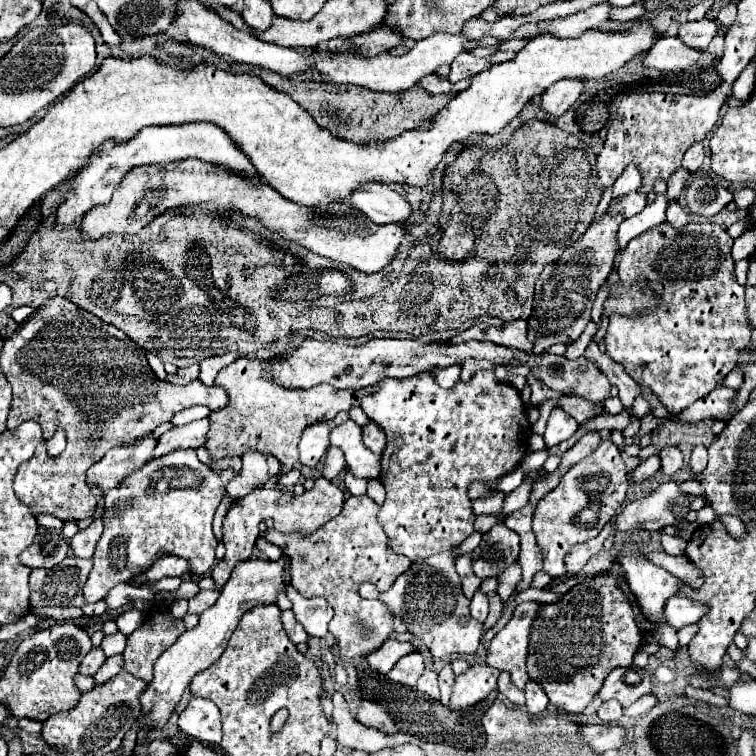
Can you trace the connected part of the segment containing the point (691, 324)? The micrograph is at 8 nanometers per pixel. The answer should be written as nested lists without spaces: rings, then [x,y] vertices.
[[[668,222],[650,228],[638,238],[630,240],[622,262],[618,268],[622,286],[650,286],[660,296],[658,308],[648,314],[636,316],[610,316],[610,326],[604,336],[608,356],[622,364],[626,372],[636,380],[652,388],[660,402],[672,412],[678,414],[696,400],[708,396],[716,386],[724,382],[728,372],[736,366],[740,352],[750,344],[754,326],[748,320],[744,288],[736,282],[734,260],[730,256],[732,238],[718,224],[710,222],[692,222],[676,230]]]

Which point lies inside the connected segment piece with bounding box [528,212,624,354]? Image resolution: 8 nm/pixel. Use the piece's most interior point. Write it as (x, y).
(565, 291)

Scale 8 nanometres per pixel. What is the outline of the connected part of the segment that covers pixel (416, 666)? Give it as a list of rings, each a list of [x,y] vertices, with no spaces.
[[[412,652],[396,662],[396,666],[388,672],[388,680],[406,684],[406,686],[416,686],[418,678],[424,672],[424,660],[420,652]]]

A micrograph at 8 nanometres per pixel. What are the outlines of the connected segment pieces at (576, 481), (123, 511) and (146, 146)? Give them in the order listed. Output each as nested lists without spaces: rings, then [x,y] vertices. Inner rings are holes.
[[[602,440],[596,452],[592,452],[580,464],[572,466],[570,472],[564,474],[560,484],[542,500],[538,500],[534,508],[532,530],[542,552],[542,570],[552,578],[562,578],[566,574],[566,554],[570,552],[570,548],[592,540],[604,528],[604,524],[608,524],[618,514],[626,498],[626,490],[628,472],[624,460],[620,458],[620,450],[612,444],[612,440]],[[582,510],[590,510],[590,522],[578,520]]]
[[[186,448],[186,450],[174,450],[166,456],[148,460],[142,468],[134,470],[128,478],[124,478],[116,488],[108,490],[104,494],[104,514],[102,514],[104,532],[92,556],[94,568],[84,584],[86,602],[98,602],[116,584],[130,582],[134,576],[148,570],[160,552],[184,558],[188,562],[188,572],[194,576],[208,574],[216,562],[214,558],[216,536],[212,532],[212,518],[218,504],[226,496],[226,486],[234,478],[236,478],[236,472],[232,468],[226,468],[224,472],[216,472],[214,468],[198,460],[196,450]]]
[[[180,124],[180,126],[150,126],[144,128],[136,138],[128,142],[114,142],[108,140],[102,146],[94,150],[90,156],[88,164],[80,168],[74,176],[70,176],[70,190],[66,190],[62,204],[56,210],[56,222],[60,226],[70,226],[82,220],[82,216],[100,204],[108,204],[112,198],[114,190],[120,188],[122,180],[126,174],[136,168],[136,166],[146,166],[146,164],[168,164],[184,158],[200,158],[204,162],[220,164],[228,168],[230,172],[248,172],[250,176],[258,176],[258,172],[252,168],[250,160],[242,154],[236,152],[236,146],[220,128],[212,124]]]

